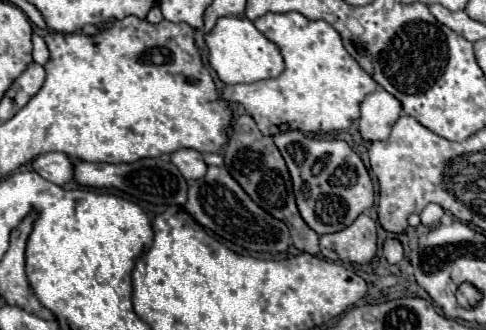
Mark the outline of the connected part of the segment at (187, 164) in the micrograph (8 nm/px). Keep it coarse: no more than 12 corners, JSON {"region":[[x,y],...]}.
{"region":[[180,149],[170,161],[186,179],[202,179],[208,165],[202,153]]}

